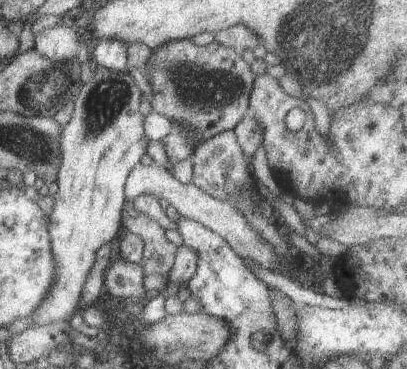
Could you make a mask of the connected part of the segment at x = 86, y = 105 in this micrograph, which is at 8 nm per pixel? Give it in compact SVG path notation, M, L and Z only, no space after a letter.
M99 68L91 80L80 86L80 92L74 101L74 111L67 124L62 126L59 148L61 164L57 168L57 193L54 195L54 206L47 230L51 239L51 252L57 266L57 278L47 298L33 310L33 326L47 326L57 322L68 322L83 307L81 292L89 270L94 266L96 252L115 238L121 224L121 212L126 201L125 185L129 173L141 162L150 140L145 136L144 117L139 110L141 106L141 89L127 70L113 72Z

